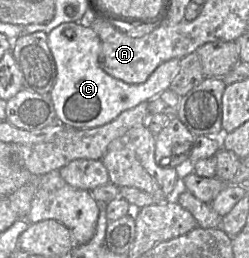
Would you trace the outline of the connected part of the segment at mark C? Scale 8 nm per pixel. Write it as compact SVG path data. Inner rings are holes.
M79 22L60 24L47 34L47 43L57 69L56 81L49 95L58 121L76 129L102 126L114 120L123 111L148 102L168 90L180 70L180 59L173 58L161 63L143 83L129 84L119 80L100 66L102 43L97 33Z

